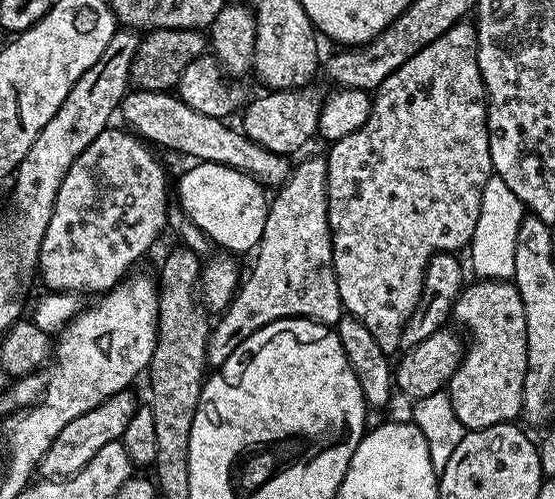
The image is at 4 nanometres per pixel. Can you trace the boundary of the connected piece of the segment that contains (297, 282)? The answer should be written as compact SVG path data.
M325 155L310 156L307 160L300 161L299 164L297 161L293 165L288 182L273 193L266 209L264 234L260 238L254 258L254 265L250 268L250 277L247 280L245 277L239 283L237 292L230 299L230 305L213 321L206 351L206 363L211 369L220 367L228 358L228 354L232 354L232 350L236 350L236 346L244 342L244 338L256 334L256 330L272 322L305 318L334 326L344 315L332 258L328 198L326 197Z

